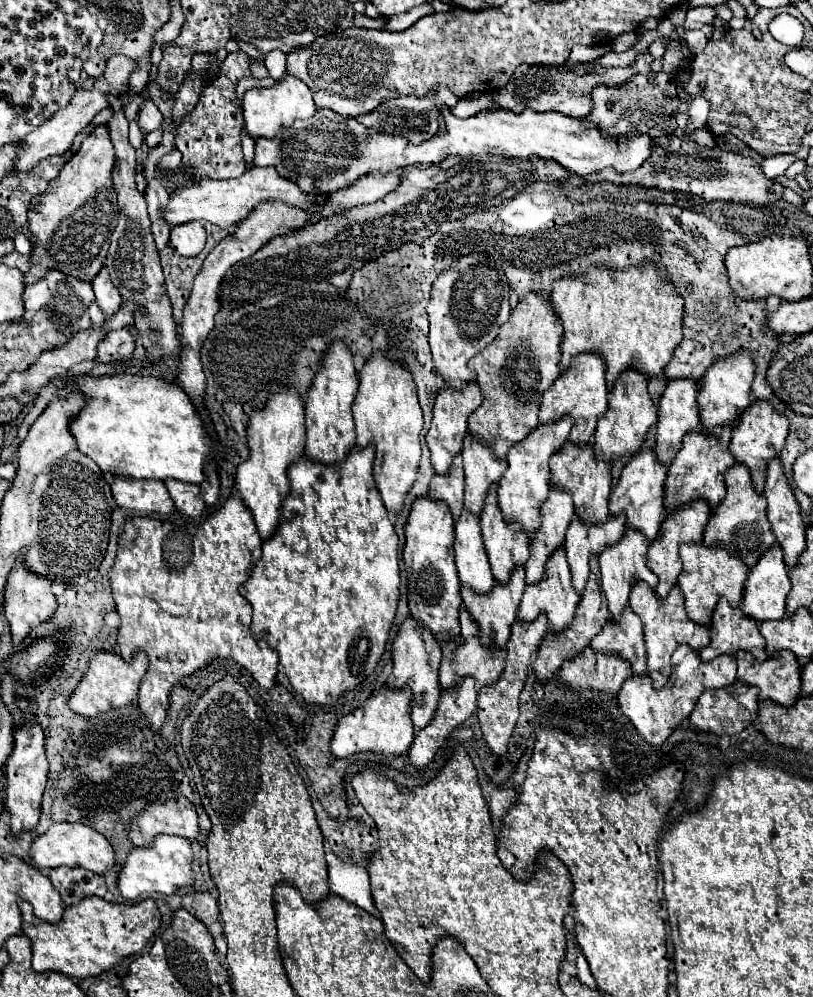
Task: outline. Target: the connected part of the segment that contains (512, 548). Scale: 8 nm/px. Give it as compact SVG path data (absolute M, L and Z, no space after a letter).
M497 487L489 489L479 519L493 577L501 585L509 583L511 573L517 567L525 567L529 559L529 543L521 529L515 527L517 523L505 523L497 507Z

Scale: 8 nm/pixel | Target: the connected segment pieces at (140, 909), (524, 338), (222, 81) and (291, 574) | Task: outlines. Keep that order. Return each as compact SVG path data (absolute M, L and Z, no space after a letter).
M87 897L77 905L65 909L59 923L45 923L37 919L25 899L17 899L23 917L23 933L31 939L33 949L33 969L59 971L69 977L85 979L97 977L113 967L117 967L129 955L139 953L153 933L161 925L161 913L153 899L145 899L135 905L109 903L101 897Z
M525 295L517 307L511 311L511 319L499 329L497 339L485 347L485 351L471 359L469 367L477 375L477 385L483 393L483 403L469 415L469 431L475 439L487 443L493 453L499 459L507 457L509 447L523 441L525 435L537 427L537 413L541 405L541 395L555 383L555 379L561 375L559 371L559 339L563 335L563 329L559 327L559 321L551 309L551 303L543 299L541 295Z
M237 51L229 53L229 57L221 65L221 77L209 85L195 105L193 111L181 119L177 127L177 139L175 147L183 155L183 167L191 175L193 181L199 181L203 177L211 179L231 179L245 173L245 161L241 153L241 129L243 129L243 117L241 117L241 105L237 101L237 81L251 75L251 59L247 53Z
M353 447L349 457L345 459L345 463L341 463L341 465L321 465L321 463L309 461L307 457L303 457L299 463L293 463L289 467L291 493L283 501L283 509L281 509L281 515L283 515L285 521L279 521L277 533L263 543L261 559L255 563L249 581L243 583L241 589L239 589L241 595L253 607L251 631L259 639L263 639L271 649L277 651L279 663L283 665L291 687L295 689L297 695L301 695L305 699L305 703L311 703L311 705L333 705L345 693L353 691L367 675L371 675L375 671L381 655L385 653L385 645L387 645L387 639L389 639L389 633L391 633L391 625L393 625L393 617L395 617L395 609L397 609L397 601L399 601L399 585L401 585L399 551L397 551L399 545L397 545L397 533L395 533L395 529L389 521L387 509L383 507L381 495L379 495L377 485L373 481L373 473L371 473L373 457L375 457L373 447L365 447L365 449Z

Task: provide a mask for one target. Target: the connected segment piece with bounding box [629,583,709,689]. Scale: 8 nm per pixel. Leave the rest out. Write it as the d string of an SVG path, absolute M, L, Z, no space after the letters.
M637 583L631 591L629 597L629 605L631 609L641 617L645 629L645 649L647 649L647 675L653 681L655 689L661 689L669 675L671 675L671 653L679 647L679 645L689 645L695 651L701 651L703 647L707 647L709 643L709 631L703 625L697 625L695 621L691 621L683 609L683 595L679 591L679 587L675 585L671 589L671 593L661 601L657 599L655 591L649 589L649 585L645 583Z

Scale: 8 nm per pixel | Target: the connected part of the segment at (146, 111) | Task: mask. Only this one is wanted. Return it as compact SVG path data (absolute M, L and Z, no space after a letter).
M147 99L139 111L139 117L137 117L137 123L141 127L143 133L149 133L149 131L155 131L161 127L161 111L155 107L155 103L151 99Z

